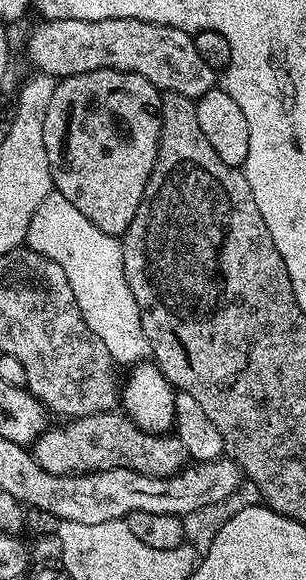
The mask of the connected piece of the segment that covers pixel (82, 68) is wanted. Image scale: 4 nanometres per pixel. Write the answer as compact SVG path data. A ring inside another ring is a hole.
M136 18L117 20L50 20L40 26L27 42L27 54L34 69L56 80L94 70L120 70L145 76L161 92L180 94L198 100L216 89L217 72L201 60L192 35L168 26L166 21L146 22Z

